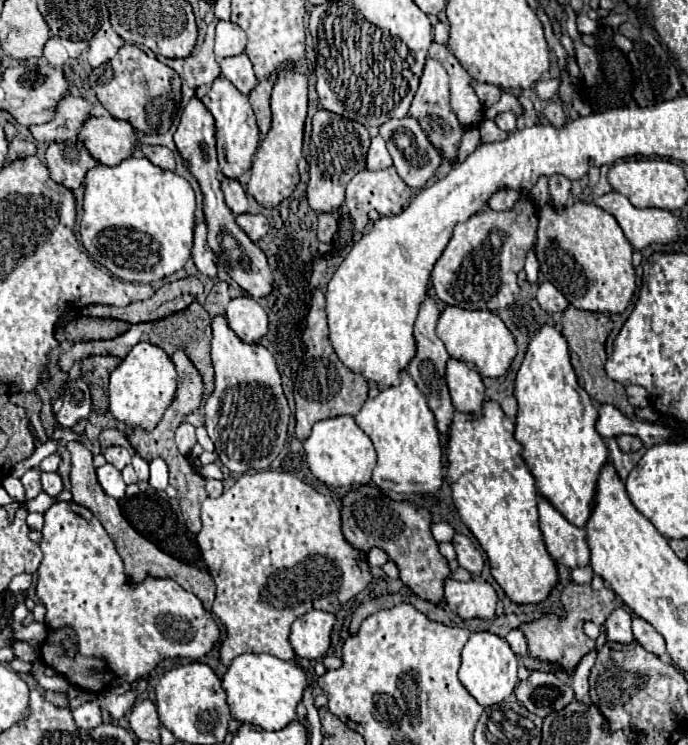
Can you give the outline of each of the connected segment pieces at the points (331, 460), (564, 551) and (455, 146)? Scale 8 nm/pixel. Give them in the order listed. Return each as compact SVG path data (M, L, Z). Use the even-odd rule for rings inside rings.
M339 415L315 423L309 439L305 441L305 453L311 473L331 487L367 485L371 481L371 471L377 465L371 439L361 431L351 415Z
M539 499L539 525L545 547L555 563L569 569L589 565L589 547L585 531L569 523L547 499Z
M427 59L425 71L421 75L421 83L419 89L413 97L409 115L415 117L421 125L421 129L425 131L427 139L431 141L431 145L441 153L445 163L455 163L457 155L459 155L459 145L461 145L461 137L463 133L469 129L467 125L459 123L457 115L453 113L453 109L449 107L449 75L447 71L441 67L441 63L437 63L435 59Z

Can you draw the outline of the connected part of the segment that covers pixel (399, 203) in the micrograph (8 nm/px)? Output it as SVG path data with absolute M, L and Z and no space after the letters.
M387 167L381 171L361 171L357 173L349 183L347 183L347 193L345 193L345 203L349 207L349 215L355 223L357 231L363 231L367 225L367 213L375 209L379 215L397 215L405 209L409 203L413 191L405 181L397 175L395 167Z

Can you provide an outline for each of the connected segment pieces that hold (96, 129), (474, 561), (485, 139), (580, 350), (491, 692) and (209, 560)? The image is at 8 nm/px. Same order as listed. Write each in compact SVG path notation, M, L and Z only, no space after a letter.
M111 115L87 119L79 131L79 139L99 163L109 167L129 159L137 147L137 131L131 123L113 119Z
M455 533L453 537L453 547L457 551L457 563L467 569L471 575L481 575L483 569L483 557L481 553L475 549L475 545L463 535L463 533Z
M483 119L479 123L479 131L481 131L481 143L493 143L493 141L501 141L509 137L509 133L501 131L491 119Z
M569 305L565 311L563 311L563 317L561 317L561 323L563 323L563 337L567 339L569 343L569 355L571 355L571 365L577 373L577 379L581 383L581 387L589 393L591 399L599 401L599 403L611 403L615 405L617 409L623 411L623 415L627 415L629 419L635 419L635 407L627 401L627 395L625 395L625 387L615 383L613 379L609 379L605 375L605 339L609 335L609 331L613 329L613 321L607 313L593 313L593 311L581 311L581 309L575 309L573 305Z
M471 633L469 641L463 647L461 653L461 667L459 667L459 681L463 687L477 699L479 705L489 707L495 703L501 703L507 699L515 685L517 685L517 655L511 651L509 643L495 635L495 633Z
M285 471L244 474L221 497L203 501L203 529L197 533L197 545L217 585L213 615L227 631L225 641L219 643L219 659L225 667L247 651L295 659L289 647L289 627L293 619L311 609L337 613L341 605L369 585L371 573L367 557L363 551L351 547L341 535L339 513L341 505L331 495L317 493L311 485Z

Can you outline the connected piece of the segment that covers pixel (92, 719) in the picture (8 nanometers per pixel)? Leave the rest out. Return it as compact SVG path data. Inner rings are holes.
M91 701L91 703L85 703L77 709L71 711L73 713L73 719L75 723L81 727L81 729L93 729L101 723L101 707L99 707L99 701Z

